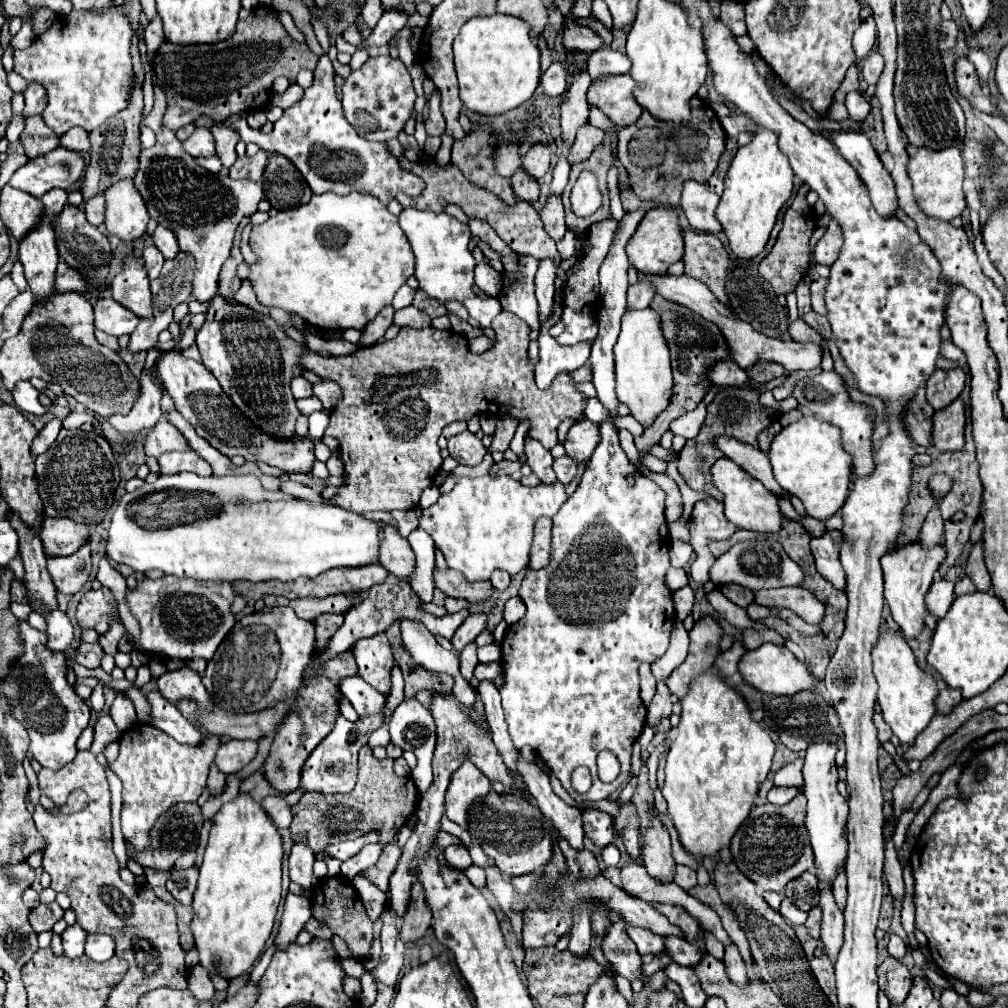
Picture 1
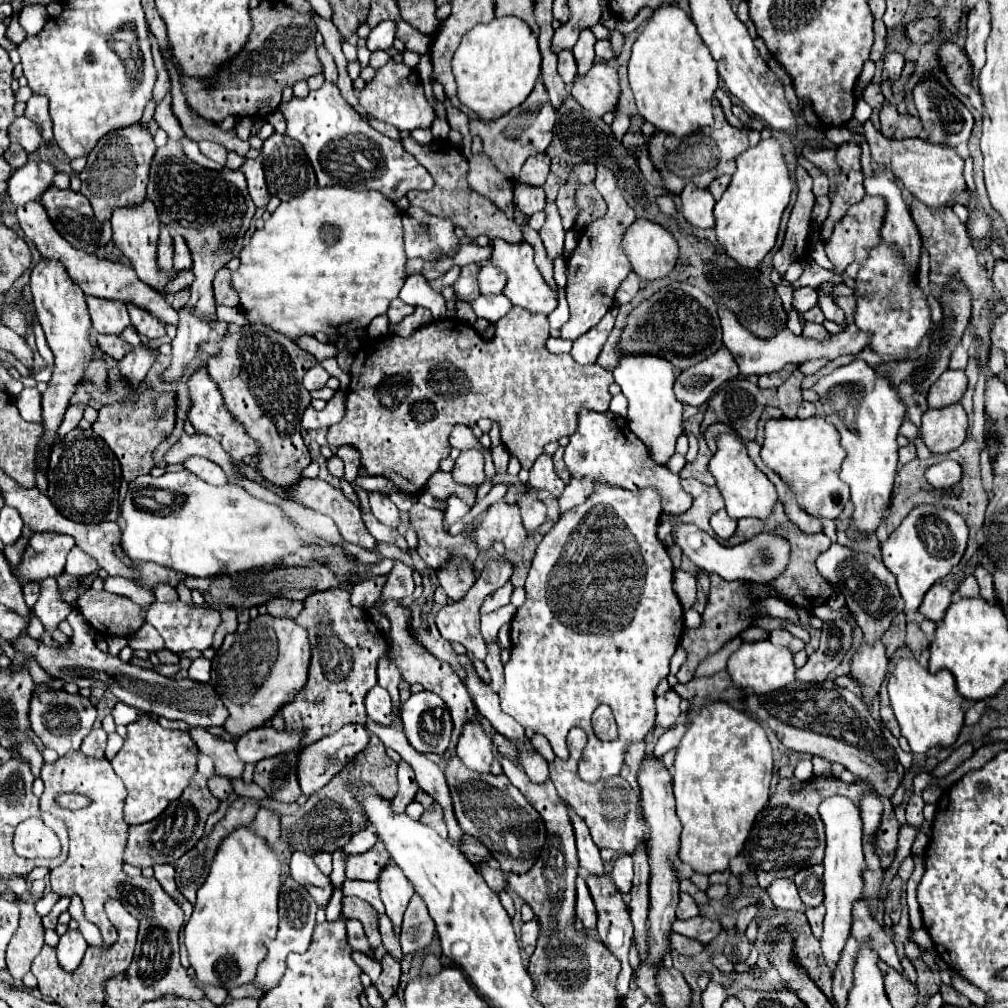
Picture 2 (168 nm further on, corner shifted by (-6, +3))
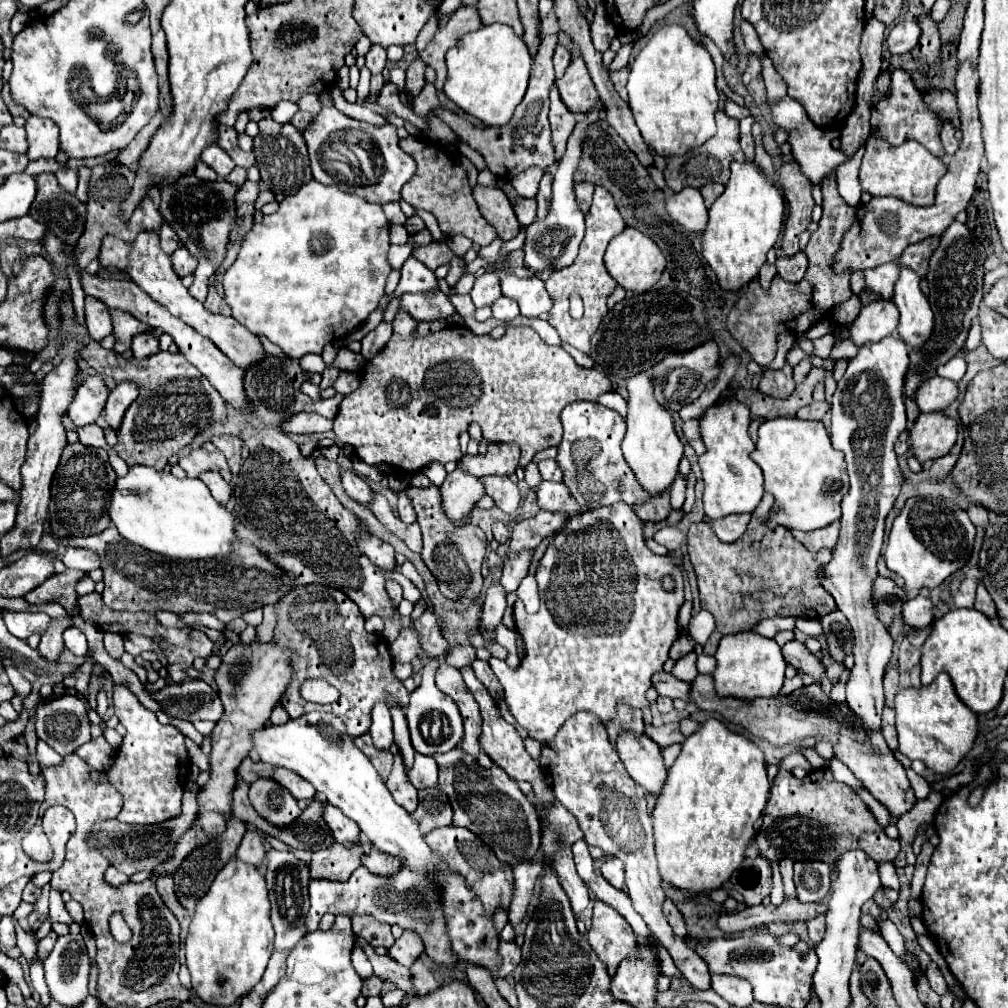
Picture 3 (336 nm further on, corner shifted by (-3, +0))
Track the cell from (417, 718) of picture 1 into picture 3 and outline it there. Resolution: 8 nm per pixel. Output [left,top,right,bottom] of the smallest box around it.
[405,660,463,756]

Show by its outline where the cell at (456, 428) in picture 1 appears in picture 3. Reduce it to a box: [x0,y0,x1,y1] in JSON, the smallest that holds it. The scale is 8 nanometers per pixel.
[459,444,519,476]

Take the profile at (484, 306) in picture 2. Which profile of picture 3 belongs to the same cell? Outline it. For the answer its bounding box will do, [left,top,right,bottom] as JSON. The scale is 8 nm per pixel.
[491,296,519,322]

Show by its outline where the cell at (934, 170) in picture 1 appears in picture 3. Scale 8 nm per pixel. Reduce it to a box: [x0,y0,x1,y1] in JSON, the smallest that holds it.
[859,136,947,206]

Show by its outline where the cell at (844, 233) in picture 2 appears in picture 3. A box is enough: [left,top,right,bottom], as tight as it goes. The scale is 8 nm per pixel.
[831,60,983,274]

